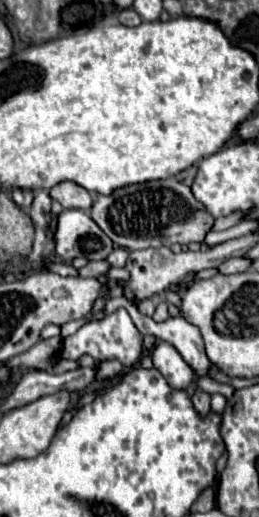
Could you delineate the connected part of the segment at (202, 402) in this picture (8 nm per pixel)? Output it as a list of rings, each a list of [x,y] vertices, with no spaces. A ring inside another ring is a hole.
[[[196,390],[194,396],[192,396],[192,402],[194,402],[194,408],[198,410],[200,418],[206,418],[208,412],[210,412],[210,396],[200,392],[200,390]]]

